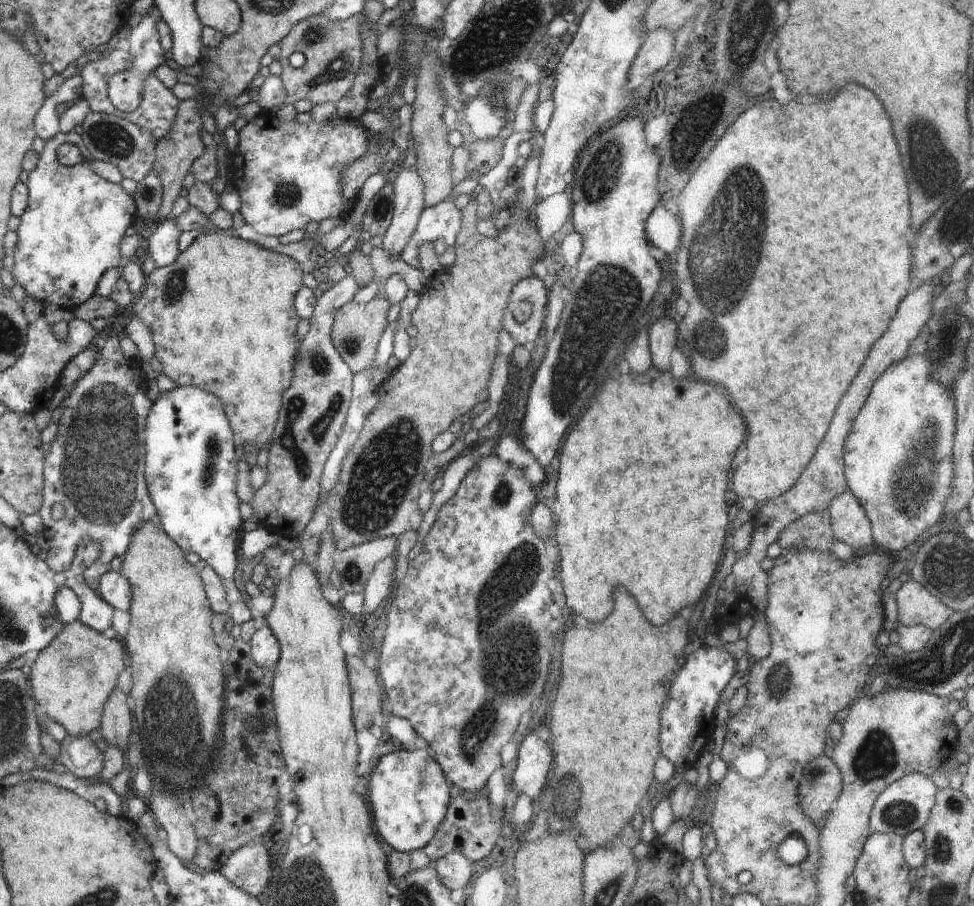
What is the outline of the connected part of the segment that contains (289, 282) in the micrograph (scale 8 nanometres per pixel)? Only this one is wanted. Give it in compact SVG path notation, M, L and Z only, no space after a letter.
M211 230L200 235L183 252L176 257L174 264L164 268L156 268L152 274L147 276L147 281L140 296L137 297L133 306L133 315L136 315L149 329L155 344L155 357L162 364L161 372L170 380L176 382L178 387L197 386L212 394L215 394L223 404L223 411L230 423L235 446L244 443L253 444L259 451L263 446L271 446L271 438L274 426L279 417L279 410L282 404L282 393L292 382L292 366L294 366L298 342L301 339L296 336L296 326L300 322L298 313L294 308L295 296L304 286L302 283L302 269L300 263L288 255L275 253L262 248L252 241L248 241L244 232L233 230Z

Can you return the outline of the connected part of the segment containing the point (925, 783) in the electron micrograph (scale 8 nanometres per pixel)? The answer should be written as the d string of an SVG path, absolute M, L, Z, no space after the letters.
M910 773L888 785L875 800L871 810L869 832L895 834L901 837L920 831L926 824L928 815L936 802L936 784L930 777L920 773Z

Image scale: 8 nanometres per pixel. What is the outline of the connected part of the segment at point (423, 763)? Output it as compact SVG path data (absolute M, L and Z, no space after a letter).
M400 749L384 755L372 772L367 791L378 832L394 850L409 854L434 838L453 794L440 765L424 749Z

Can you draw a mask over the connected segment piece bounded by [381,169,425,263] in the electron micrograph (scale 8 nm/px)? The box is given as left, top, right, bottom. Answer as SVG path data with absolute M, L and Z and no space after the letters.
M402 169L396 177L393 185L395 194L393 217L384 233L381 248L393 263L401 262L393 260L392 256L401 257L410 237L416 232L416 227L425 209L423 203L423 182L417 170Z

